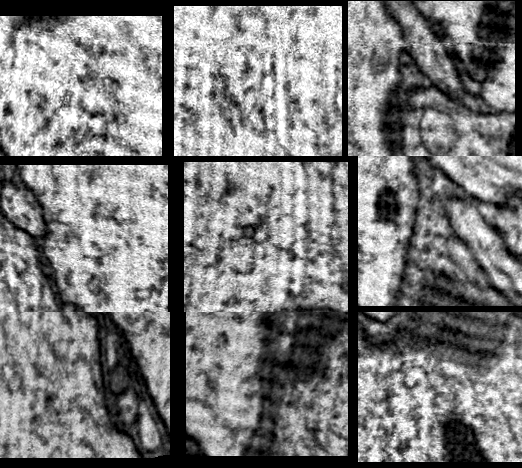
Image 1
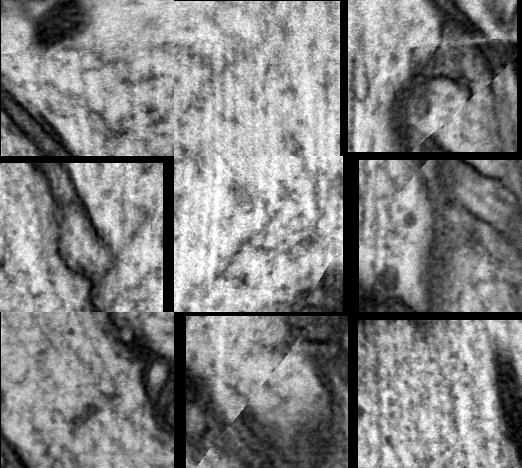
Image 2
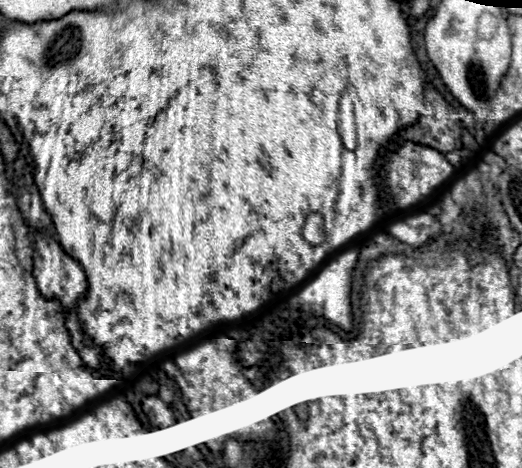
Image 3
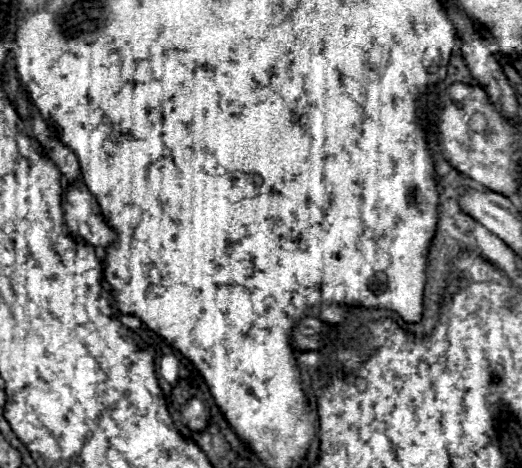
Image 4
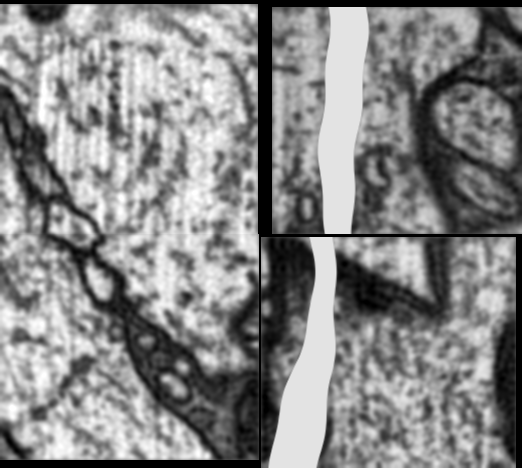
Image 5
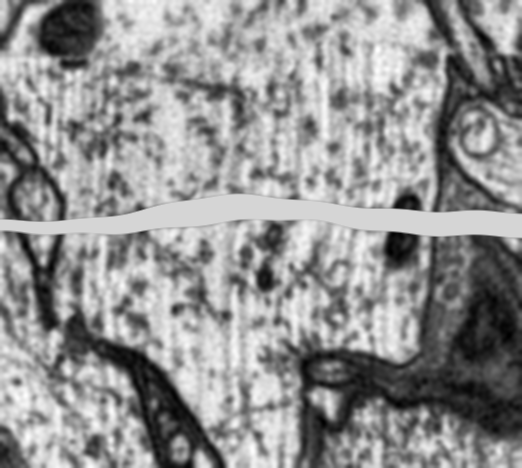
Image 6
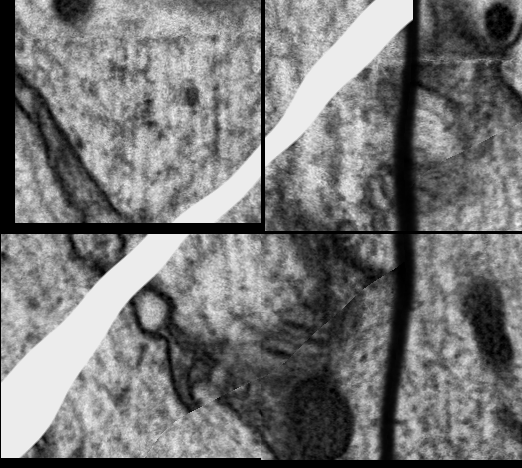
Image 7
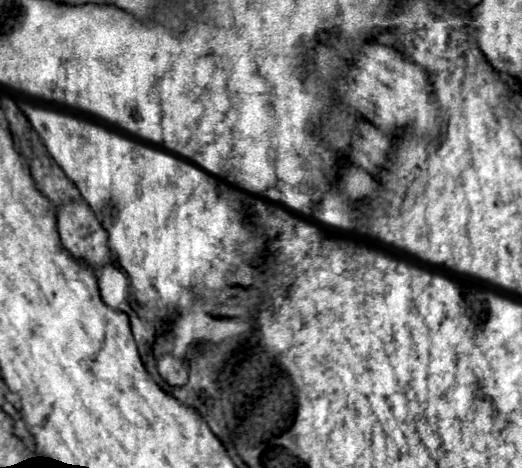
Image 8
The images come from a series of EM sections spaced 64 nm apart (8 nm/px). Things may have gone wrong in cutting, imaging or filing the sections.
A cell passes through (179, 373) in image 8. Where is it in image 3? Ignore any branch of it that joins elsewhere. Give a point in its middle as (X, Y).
(157, 410)

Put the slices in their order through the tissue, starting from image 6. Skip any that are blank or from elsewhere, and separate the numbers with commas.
6, 1, 4, 2, 3, 5, 7, 8

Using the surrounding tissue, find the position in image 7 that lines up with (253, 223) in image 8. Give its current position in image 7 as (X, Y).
(307, 260)

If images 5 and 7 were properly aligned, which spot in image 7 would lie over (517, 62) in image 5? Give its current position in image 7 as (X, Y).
(472, 68)

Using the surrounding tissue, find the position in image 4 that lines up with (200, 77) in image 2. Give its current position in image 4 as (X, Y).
(204, 79)

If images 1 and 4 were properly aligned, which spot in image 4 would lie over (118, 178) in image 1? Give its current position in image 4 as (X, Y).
(172, 170)

